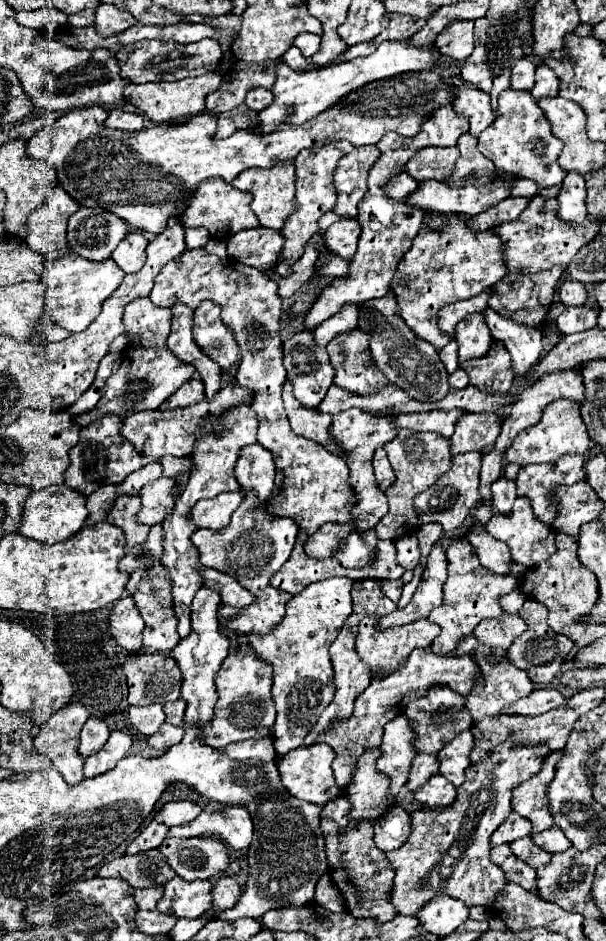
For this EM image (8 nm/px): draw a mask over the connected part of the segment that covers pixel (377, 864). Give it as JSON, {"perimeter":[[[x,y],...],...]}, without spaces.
{"perimeter":[[[320,820],[322,834],[326,838],[326,860],[330,864],[330,878],[344,896],[346,910],[354,918],[374,918],[376,924],[390,922],[398,912],[390,904],[390,884],[394,870],[386,860],[386,854],[374,844],[374,820],[346,826],[346,836],[338,836],[338,824],[334,820]]]}

